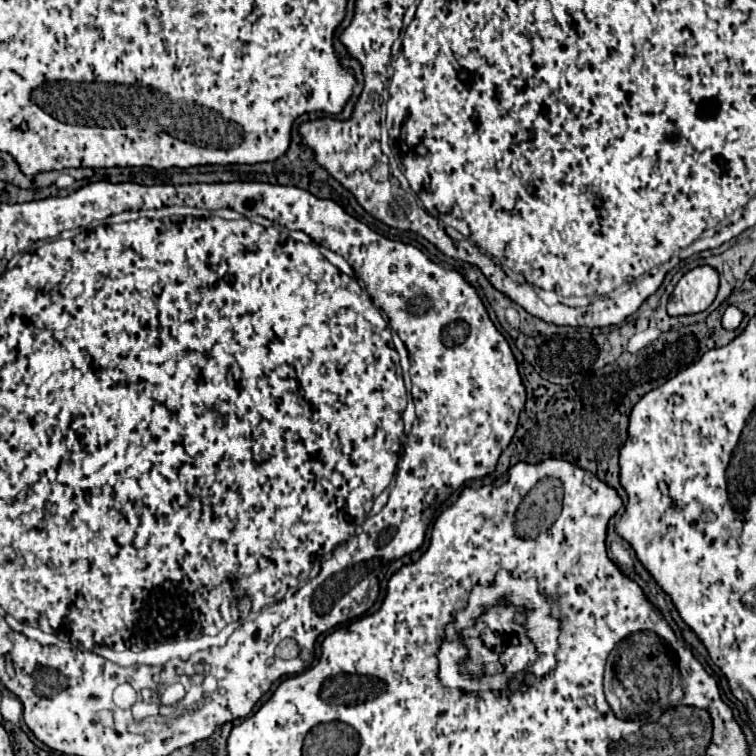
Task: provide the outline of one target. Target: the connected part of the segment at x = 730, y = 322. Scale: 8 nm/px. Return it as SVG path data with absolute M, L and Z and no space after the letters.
M729 306L725 310L725 314L723 314L723 328L735 330L735 328L739 328L741 320L743 320L743 312L739 308L735 308L735 306Z

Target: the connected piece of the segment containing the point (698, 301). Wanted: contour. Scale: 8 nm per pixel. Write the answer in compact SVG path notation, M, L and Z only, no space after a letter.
M711 266L695 268L687 272L675 286L667 304L667 314L689 316L703 312L715 300L717 290L719 290L719 276Z

